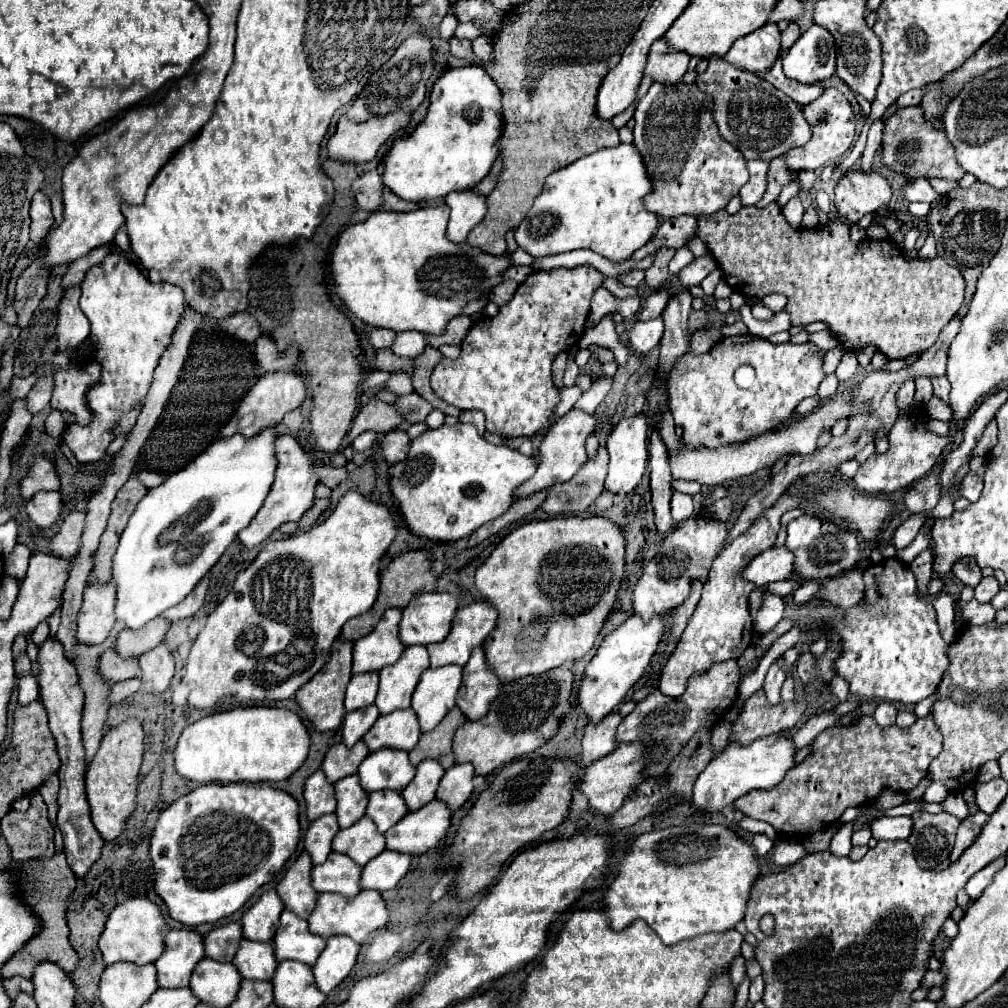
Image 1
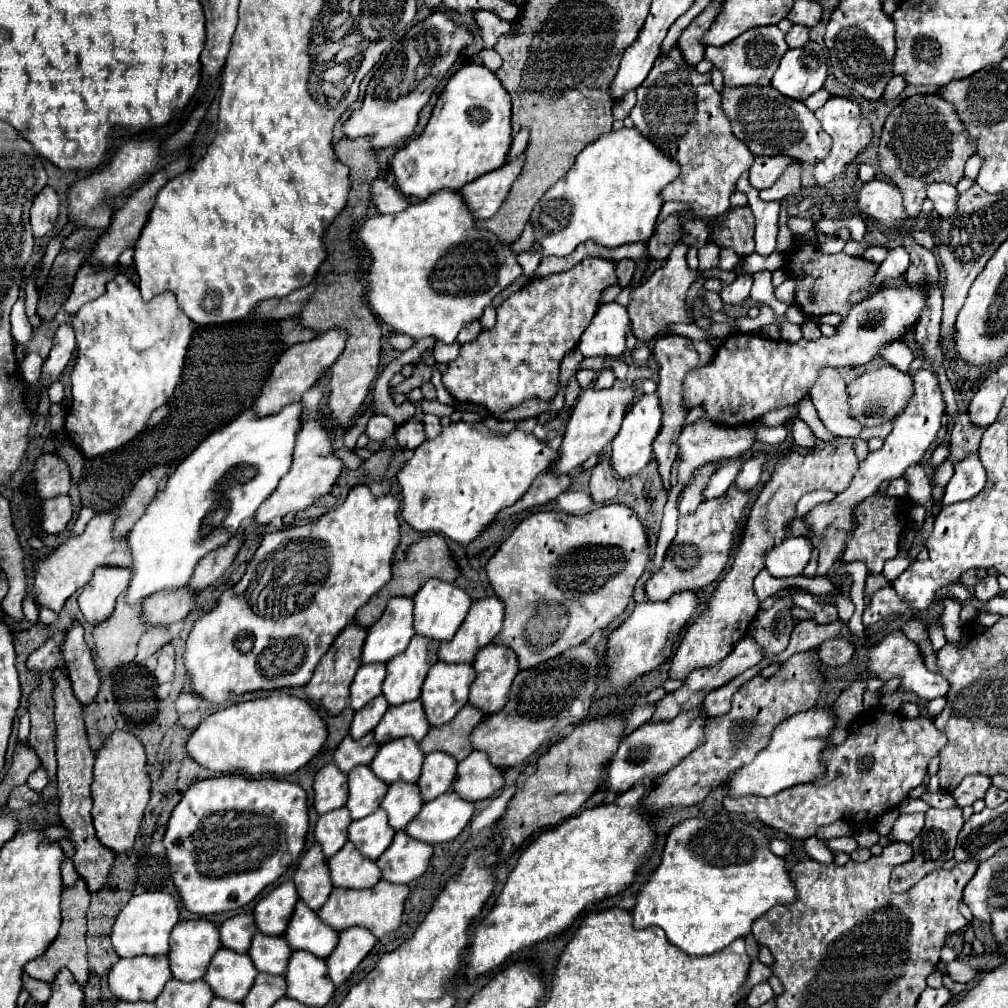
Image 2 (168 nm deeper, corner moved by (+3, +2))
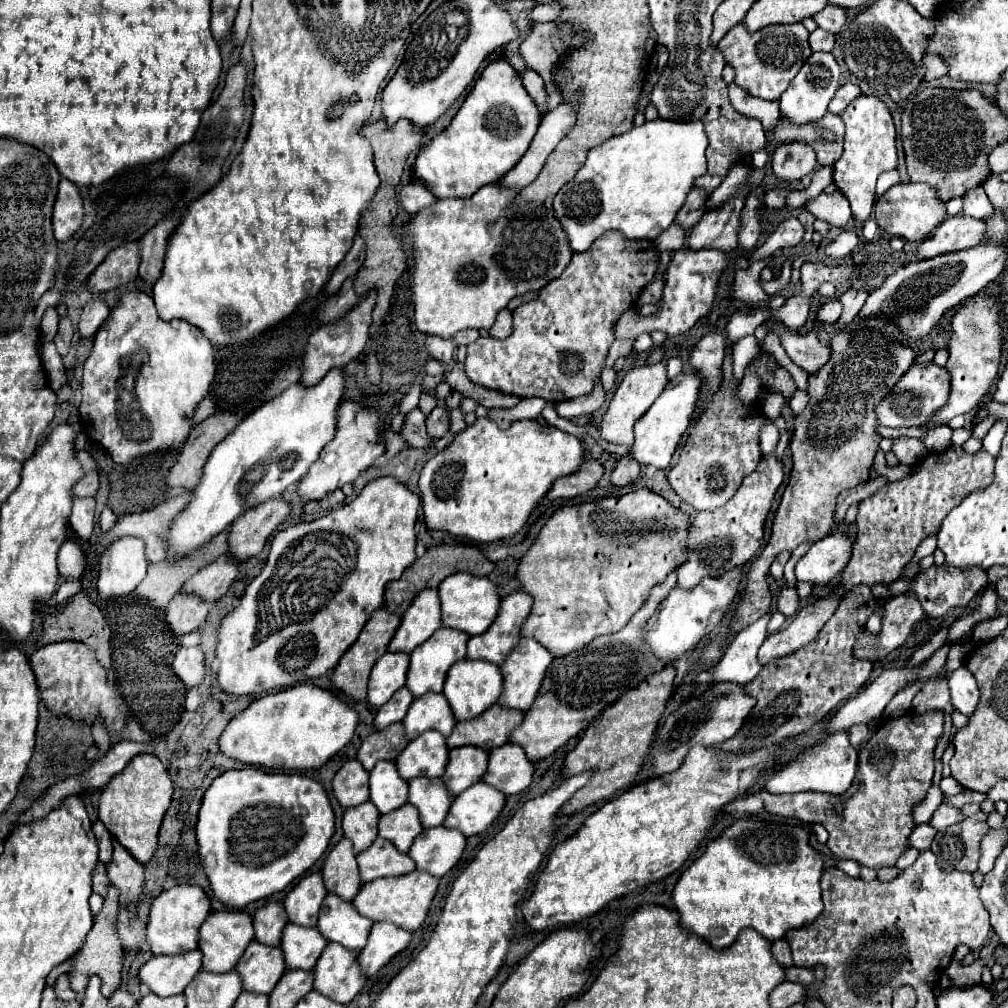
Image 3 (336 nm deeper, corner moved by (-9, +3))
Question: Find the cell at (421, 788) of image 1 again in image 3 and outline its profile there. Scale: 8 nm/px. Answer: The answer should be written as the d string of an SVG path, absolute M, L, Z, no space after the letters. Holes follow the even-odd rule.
M465 745L465 747L451 749L449 765L441 779L445 781L447 789L457 797L467 787L471 787L483 779L485 771L487 771L487 761L489 761L489 753L479 747Z

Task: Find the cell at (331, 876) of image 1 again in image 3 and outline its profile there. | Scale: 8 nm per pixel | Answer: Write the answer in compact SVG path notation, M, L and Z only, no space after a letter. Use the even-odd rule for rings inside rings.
M377 837L369 849L357 855L357 863L359 863L363 881L393 877L393 875L407 875L409 871L415 869L415 861L407 853L397 851L393 843L381 837Z

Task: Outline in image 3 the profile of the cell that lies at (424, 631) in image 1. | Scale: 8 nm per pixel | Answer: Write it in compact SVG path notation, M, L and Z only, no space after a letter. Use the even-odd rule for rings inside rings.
M455 573L449 575L439 585L439 597L441 597L441 615L443 615L443 627L459 629L469 635L485 633L491 623L495 621L499 613L501 597L497 593L497 585L489 581L487 577L477 577L471 573Z

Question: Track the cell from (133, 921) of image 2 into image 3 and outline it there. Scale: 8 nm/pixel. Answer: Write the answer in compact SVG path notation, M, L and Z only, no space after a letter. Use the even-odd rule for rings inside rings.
M177 885L163 891L151 905L147 923L147 943L153 955L177 955L197 949L201 923L211 913L211 899L199 885Z

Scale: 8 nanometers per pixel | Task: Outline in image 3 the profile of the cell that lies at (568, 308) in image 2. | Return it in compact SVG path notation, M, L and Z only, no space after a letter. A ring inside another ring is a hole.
M609 231L599 237L589 251L575 253L565 273L539 291L535 301L523 303L513 311L515 331L509 339L499 341L493 337L477 339L467 347L465 371L471 381L495 391L517 397L541 397L553 403L589 395L601 379L607 351L615 341L615 323L619 317L635 307L635 301L649 283L653 283L659 269L659 253L655 241L633 241L621 231Z

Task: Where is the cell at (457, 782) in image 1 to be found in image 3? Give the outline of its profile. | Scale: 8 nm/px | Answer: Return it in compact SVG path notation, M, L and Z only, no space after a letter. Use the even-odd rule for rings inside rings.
M505 743L489 753L489 767L483 781L505 795L513 795L531 785L533 773L535 763L527 759L525 751L515 743Z

